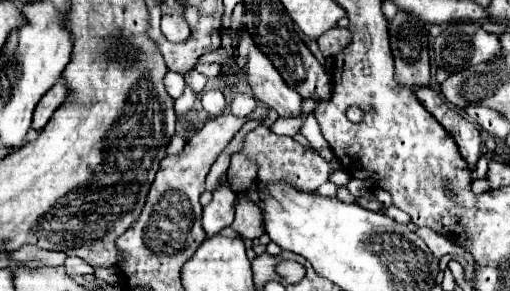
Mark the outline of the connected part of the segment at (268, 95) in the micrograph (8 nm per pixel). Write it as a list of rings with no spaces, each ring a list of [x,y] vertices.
[[[245,23],[239,31],[239,47],[235,63],[247,73],[253,97],[275,109],[281,117],[301,115],[301,97],[297,91],[285,85],[269,57],[259,51],[253,37],[245,31]]]

